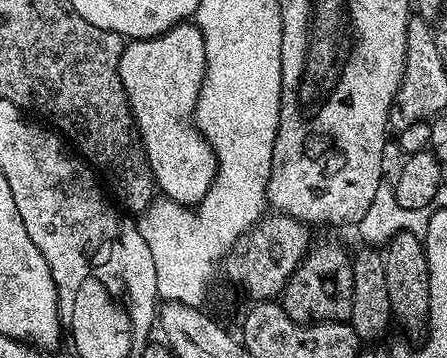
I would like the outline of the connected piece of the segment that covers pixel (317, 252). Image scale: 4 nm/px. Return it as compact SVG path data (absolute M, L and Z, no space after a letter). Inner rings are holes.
M338 244L311 247L290 276L280 296L282 308L298 324L319 324L329 320L349 321L353 308L353 270L351 257Z

